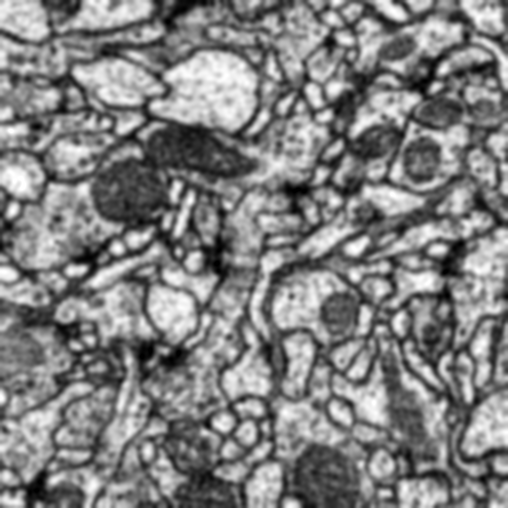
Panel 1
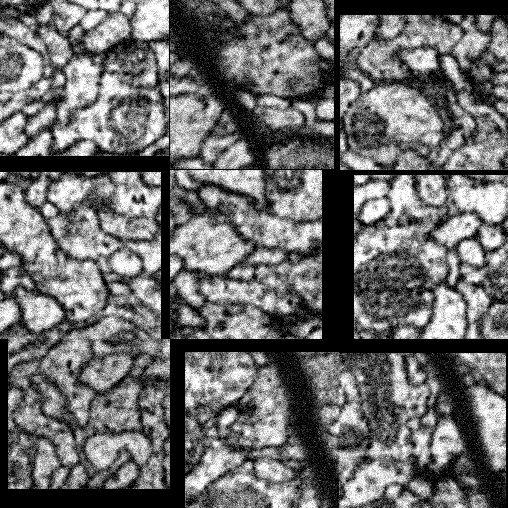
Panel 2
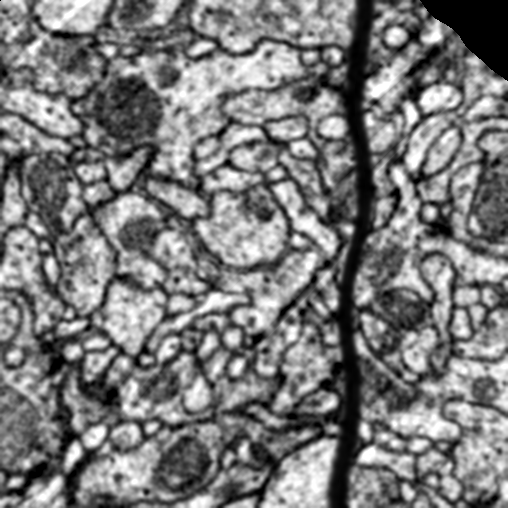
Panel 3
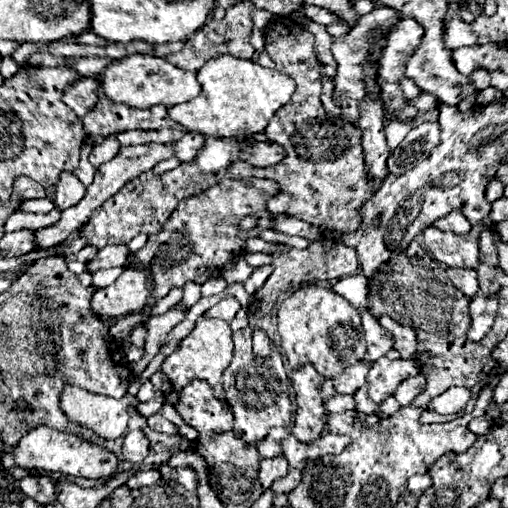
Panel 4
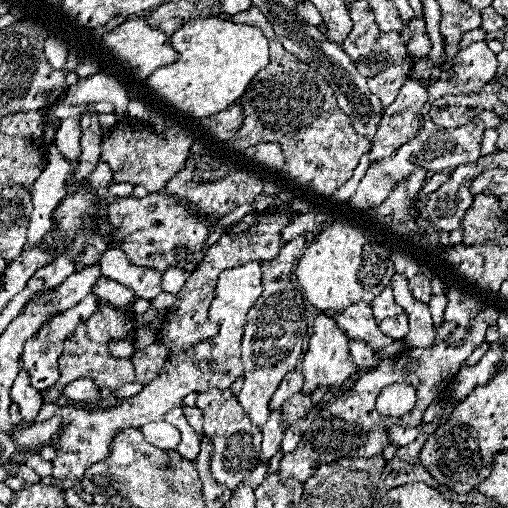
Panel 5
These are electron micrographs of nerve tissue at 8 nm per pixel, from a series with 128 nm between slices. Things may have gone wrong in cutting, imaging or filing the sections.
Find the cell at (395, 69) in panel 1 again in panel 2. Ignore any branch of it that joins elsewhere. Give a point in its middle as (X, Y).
(388, 403)

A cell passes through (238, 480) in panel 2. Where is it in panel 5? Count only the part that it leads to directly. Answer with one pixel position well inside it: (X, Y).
(154, 481)

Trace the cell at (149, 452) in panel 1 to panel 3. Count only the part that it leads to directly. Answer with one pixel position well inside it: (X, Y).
(50, 267)

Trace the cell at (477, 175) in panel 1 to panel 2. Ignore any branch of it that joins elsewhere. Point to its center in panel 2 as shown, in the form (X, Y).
(82, 73)

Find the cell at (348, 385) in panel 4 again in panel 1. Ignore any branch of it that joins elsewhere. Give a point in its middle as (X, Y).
(341, 356)

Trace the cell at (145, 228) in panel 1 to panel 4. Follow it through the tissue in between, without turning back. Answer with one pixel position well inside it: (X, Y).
(110, 256)

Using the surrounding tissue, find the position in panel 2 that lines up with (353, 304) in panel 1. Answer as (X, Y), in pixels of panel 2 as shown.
(353, 113)

